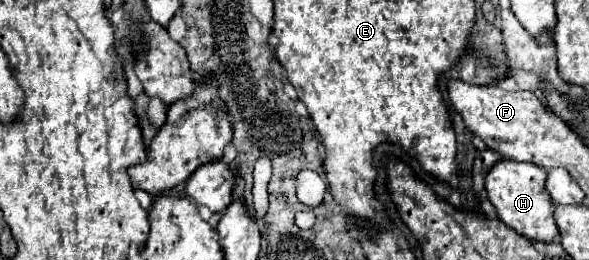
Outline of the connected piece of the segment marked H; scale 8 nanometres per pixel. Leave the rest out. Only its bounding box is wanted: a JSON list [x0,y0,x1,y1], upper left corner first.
[485,159,559,241]

